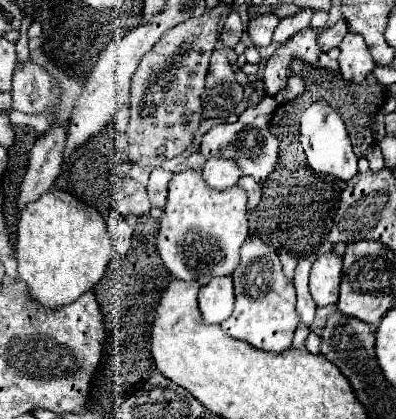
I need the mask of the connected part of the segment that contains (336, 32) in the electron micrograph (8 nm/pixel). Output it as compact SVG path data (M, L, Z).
M338 20L334 26L330 26L330 28L326 28L324 32L318 34L318 46L320 46L324 52L328 52L330 48L340 46L340 42L344 40L346 34L348 34L346 22L344 22L344 20Z

